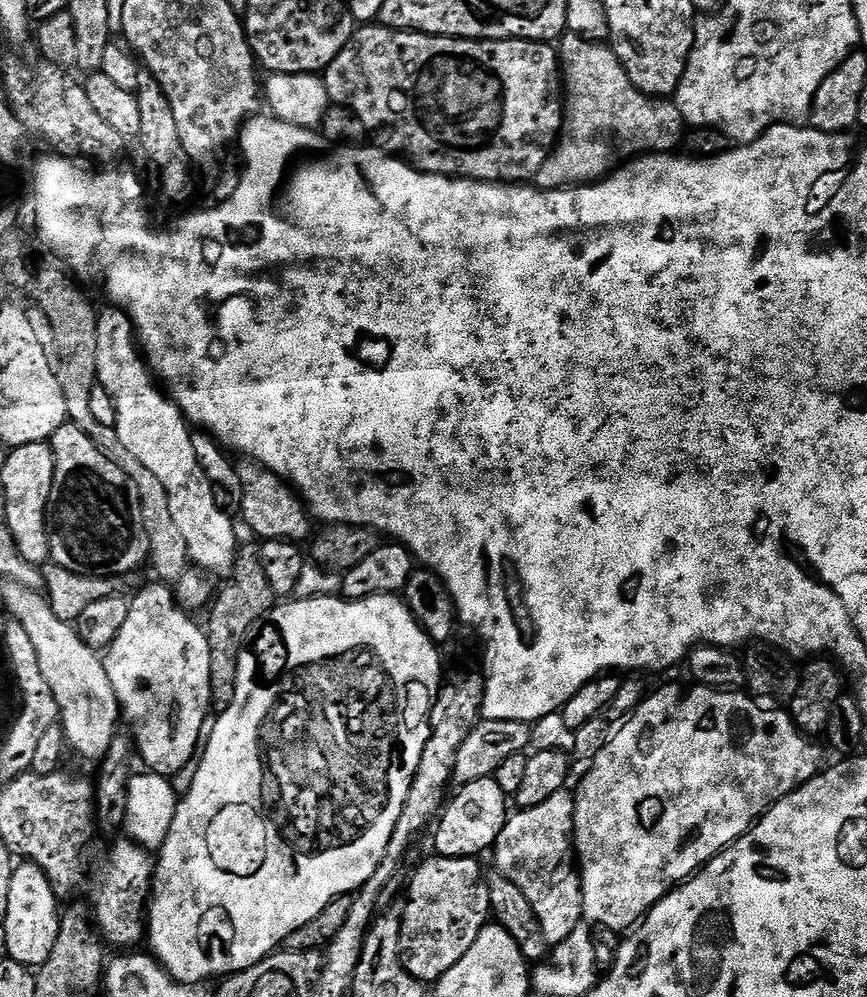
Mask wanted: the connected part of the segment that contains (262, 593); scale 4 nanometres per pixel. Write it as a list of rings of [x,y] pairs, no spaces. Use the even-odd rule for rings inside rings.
[[[241,543],[236,549],[236,561],[232,571],[228,573],[224,584],[219,586],[207,609],[208,624],[206,631],[210,642],[210,698],[212,708],[217,713],[225,712],[234,702],[236,693],[236,675],[238,674],[238,654],[244,645],[246,634],[254,622],[258,622],[277,603],[278,597],[270,590],[270,581],[262,571],[260,544]]]

